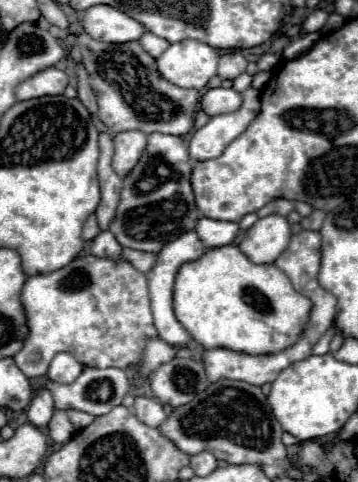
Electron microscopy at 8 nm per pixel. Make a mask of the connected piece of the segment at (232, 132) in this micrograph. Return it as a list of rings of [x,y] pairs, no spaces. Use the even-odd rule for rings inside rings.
[[[248,87],[242,97],[244,103],[238,111],[210,117],[204,127],[194,131],[188,143],[188,155],[192,161],[208,161],[218,157],[252,123],[260,111],[260,91]]]

